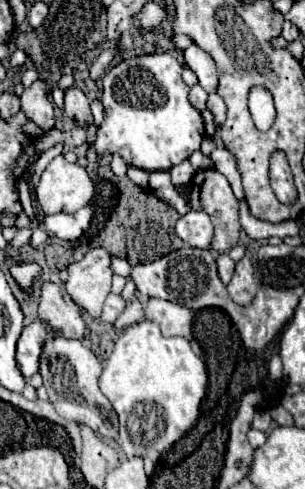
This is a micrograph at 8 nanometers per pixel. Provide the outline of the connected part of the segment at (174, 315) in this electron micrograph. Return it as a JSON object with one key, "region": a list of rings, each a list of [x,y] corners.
{"region":[[[150,298],[142,302],[144,306],[144,320],[156,322],[162,330],[162,336],[192,336],[192,310],[172,304],[168,300]]]}

